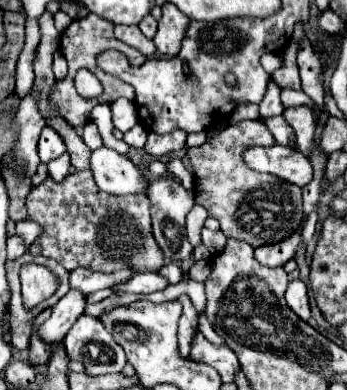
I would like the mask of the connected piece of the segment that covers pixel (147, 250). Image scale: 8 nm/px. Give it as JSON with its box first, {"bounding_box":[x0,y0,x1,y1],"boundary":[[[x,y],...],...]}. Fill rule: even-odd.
{"bounding_box":[27,170,163,272],"boundary":[[[89,170],[69,174],[61,184],[47,178],[35,186],[27,196],[27,212],[29,220],[43,226],[43,236],[31,244],[29,252],[49,256],[69,272],[77,266],[97,272],[127,266],[137,272],[153,272],[163,266],[163,252],[151,234],[149,198],[141,194],[109,196],[97,188]]]}

